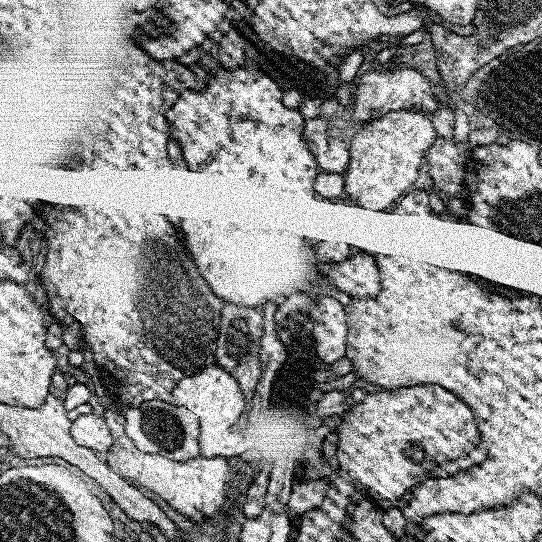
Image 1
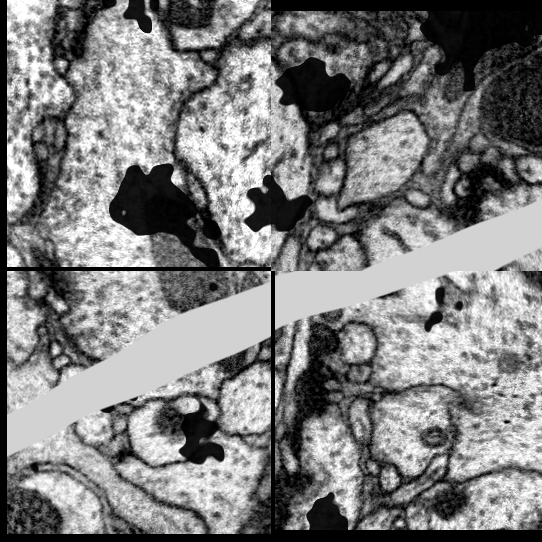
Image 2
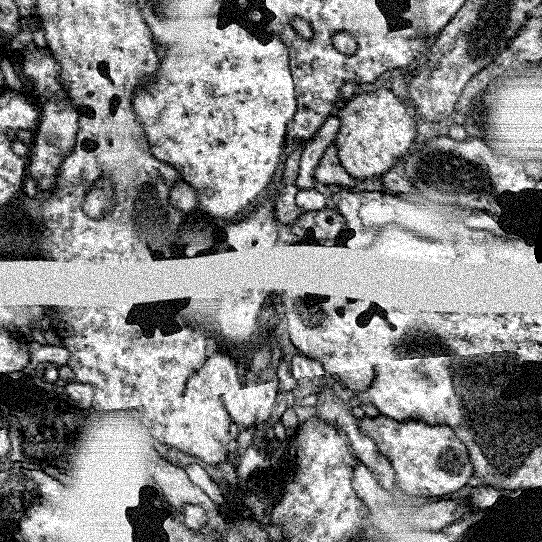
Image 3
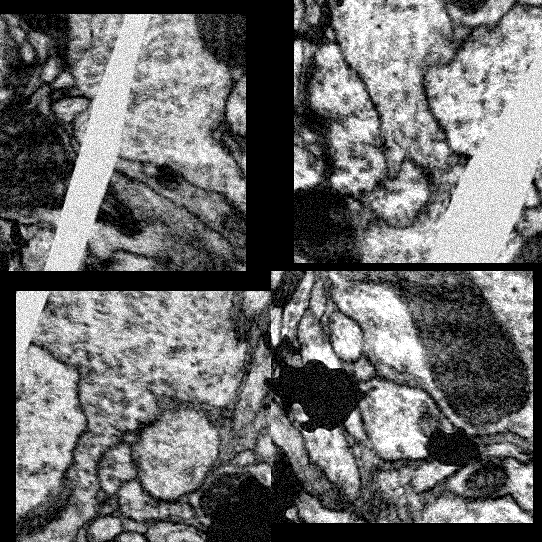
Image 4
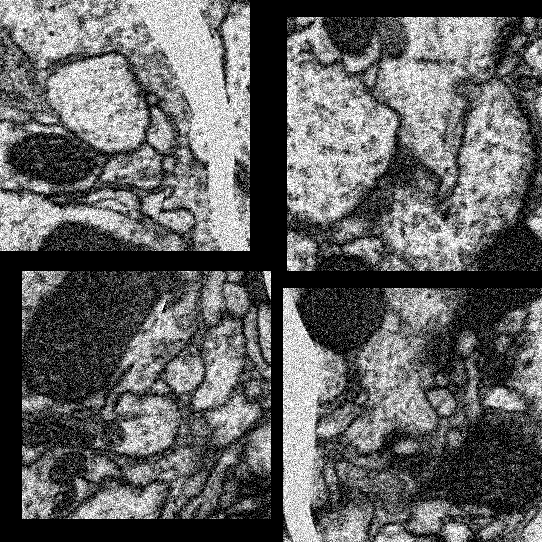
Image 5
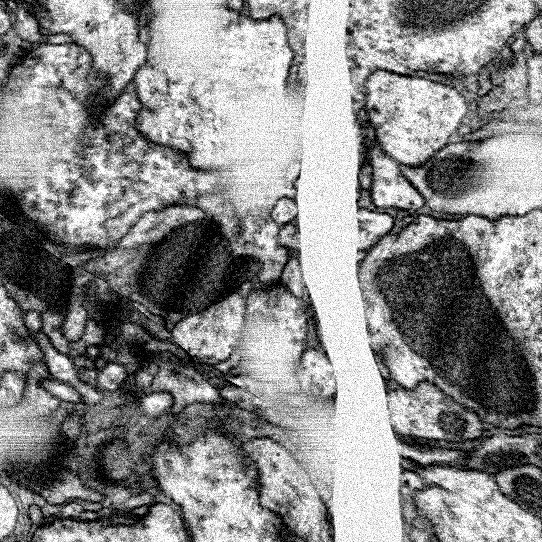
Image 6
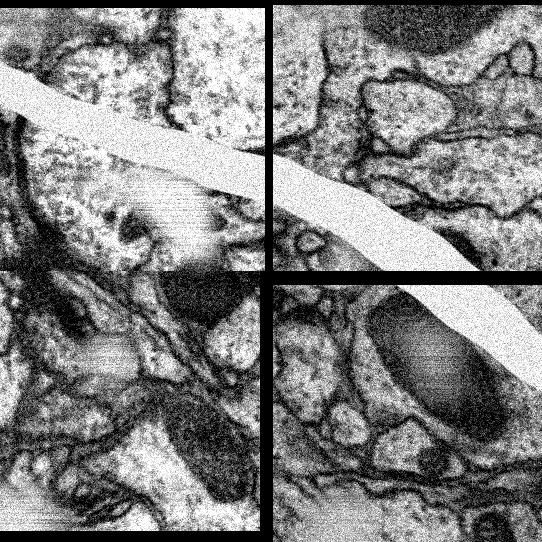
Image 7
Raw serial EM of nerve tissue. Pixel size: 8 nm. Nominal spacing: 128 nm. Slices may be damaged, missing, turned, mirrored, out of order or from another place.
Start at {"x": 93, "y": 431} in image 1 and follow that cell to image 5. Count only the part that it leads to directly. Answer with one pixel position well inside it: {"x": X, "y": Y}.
{"x": 442, "y": 400}

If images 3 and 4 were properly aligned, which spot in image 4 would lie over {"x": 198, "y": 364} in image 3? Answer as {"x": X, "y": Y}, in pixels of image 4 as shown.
{"x": 231, "y": 86}

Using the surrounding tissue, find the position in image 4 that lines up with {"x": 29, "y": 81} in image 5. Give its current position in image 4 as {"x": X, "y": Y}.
{"x": 235, "y": 417}

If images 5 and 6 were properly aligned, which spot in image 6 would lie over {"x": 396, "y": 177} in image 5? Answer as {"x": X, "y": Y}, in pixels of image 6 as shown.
{"x": 137, "y": 140}

